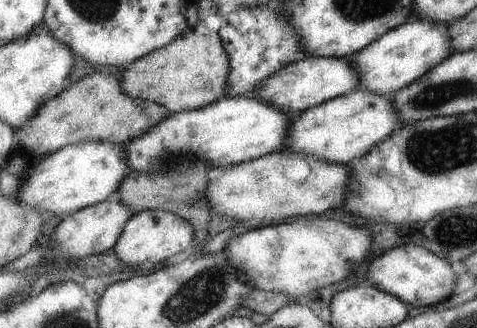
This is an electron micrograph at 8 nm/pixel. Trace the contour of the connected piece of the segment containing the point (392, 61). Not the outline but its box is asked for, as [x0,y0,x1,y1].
[349,19,452,94]

